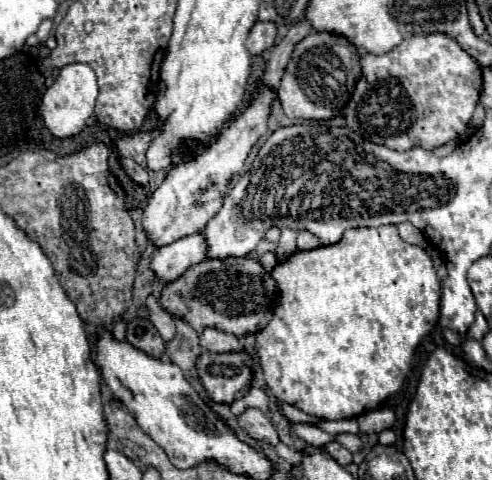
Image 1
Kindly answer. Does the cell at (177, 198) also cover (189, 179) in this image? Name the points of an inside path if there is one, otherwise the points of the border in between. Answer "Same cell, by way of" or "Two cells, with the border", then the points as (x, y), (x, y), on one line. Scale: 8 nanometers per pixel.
Same cell, by way of (176, 184)

